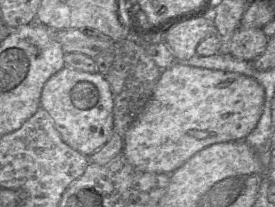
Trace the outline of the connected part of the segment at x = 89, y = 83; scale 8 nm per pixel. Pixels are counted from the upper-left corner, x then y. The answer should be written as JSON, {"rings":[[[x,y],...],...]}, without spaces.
{"rings":[[[64,66],[44,84],[40,106],[52,117],[55,128],[62,140],[72,149],[85,156],[90,156],[99,150],[114,132],[113,94],[109,82],[99,72],[88,73]]]}

